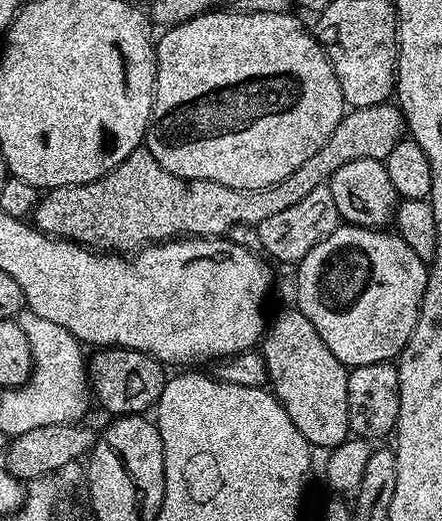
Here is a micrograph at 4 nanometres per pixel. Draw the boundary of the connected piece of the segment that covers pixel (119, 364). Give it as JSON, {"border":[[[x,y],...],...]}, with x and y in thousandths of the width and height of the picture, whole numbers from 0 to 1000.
{"border":[[[226,666],[210,678],[217,679],[210,685],[206,679],[195,706],[206,752],[215,768],[217,762],[226,768],[231,783],[247,785],[253,797],[326,797],[351,779],[376,729],[376,708],[364,695],[351,685],[333,685],[321,674],[269,666]]]}

